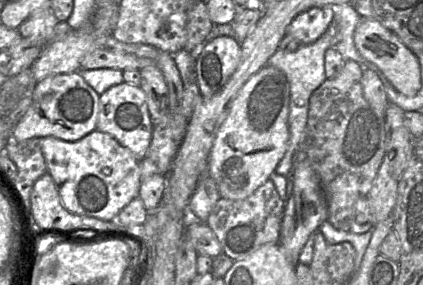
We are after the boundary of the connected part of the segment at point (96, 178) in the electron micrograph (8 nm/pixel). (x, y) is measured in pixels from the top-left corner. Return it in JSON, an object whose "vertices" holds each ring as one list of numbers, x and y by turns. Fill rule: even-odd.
{"vertices":[[95,129,73,142,53,136,39,139,47,172,68,211,109,221,138,197,141,185,139,162,111,135]]}

